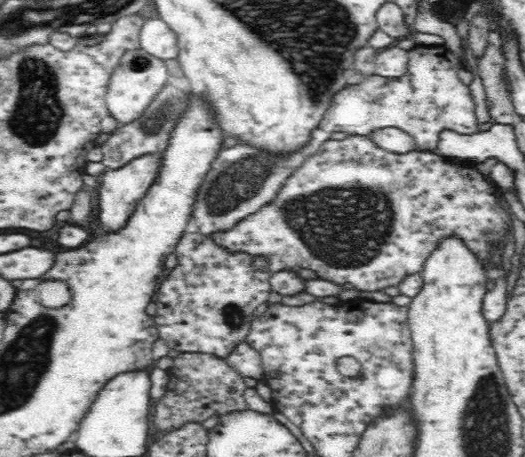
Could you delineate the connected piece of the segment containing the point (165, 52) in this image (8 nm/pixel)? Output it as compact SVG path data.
M149 18L139 33L140 48L162 59L175 59L179 48L175 32L161 19Z

